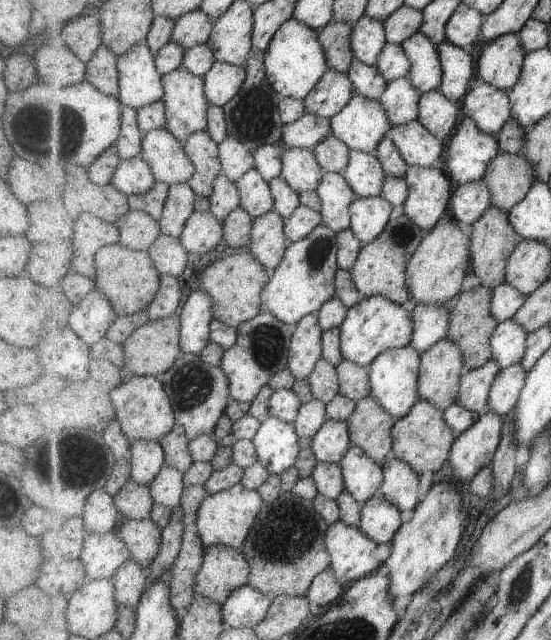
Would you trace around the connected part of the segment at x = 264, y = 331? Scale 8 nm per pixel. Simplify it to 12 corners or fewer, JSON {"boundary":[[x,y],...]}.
{"boundary":[[265,309],[238,327],[223,371],[233,399],[255,401],[288,367],[298,324]]}

